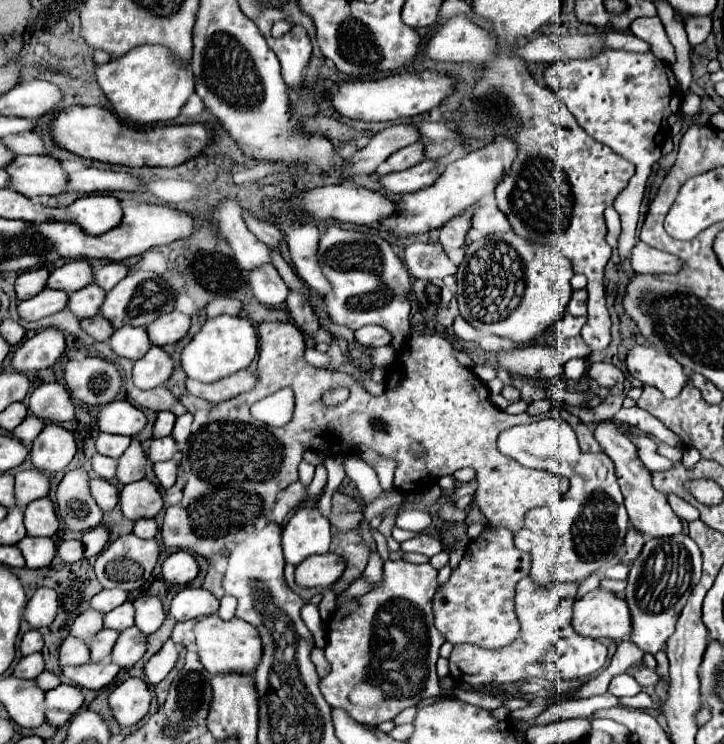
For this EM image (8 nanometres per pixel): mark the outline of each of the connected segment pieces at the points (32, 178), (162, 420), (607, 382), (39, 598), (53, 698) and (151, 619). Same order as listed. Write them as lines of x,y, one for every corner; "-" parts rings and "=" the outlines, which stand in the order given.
16,156
6,172
12,190
28,198
50,194
56,196
66,190
66,172
52,156
=
160,412
158,418
156,418
152,436
154,436
154,438
164,438
164,436
168,436
168,434
172,432
172,428
174,428
174,420
176,420
176,416
174,416
172,412
=
596,362
588,368
586,378
594,380
596,384
604,386
604,388
612,388
624,382
624,374
620,368
616,368
614,364
606,364
606,362
=
38,588
34,596
28,600
28,604
24,606
22,614
32,628
42,628
54,622
56,610
58,610
56,592
52,588
=
60,684
46,692
46,724
64,726
84,704
84,694
74,684
=
142,596
142,598
134,600
134,610
136,610
134,626
146,636
154,634
162,626
164,616
166,616
162,602
156,596

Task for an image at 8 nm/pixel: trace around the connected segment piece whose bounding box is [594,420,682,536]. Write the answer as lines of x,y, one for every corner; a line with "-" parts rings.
598,420
594,424
594,438
616,464
616,476
618,476
618,482
620,482
620,488
626,500
630,524
636,530
650,534
650,536
672,536
672,534
682,532
680,518
676,518
674,510
668,506
666,496
654,488
652,472
642,464
636,444
624,434
624,430
620,430
620,424
616,424
614,420

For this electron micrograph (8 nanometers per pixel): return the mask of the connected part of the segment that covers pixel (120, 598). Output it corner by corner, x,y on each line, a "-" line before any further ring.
102,590
102,592
98,592
98,594
90,600
90,608
96,610
96,612
106,614
106,612
110,612
112,608
124,604
126,598
128,598
128,594
126,594
124,590

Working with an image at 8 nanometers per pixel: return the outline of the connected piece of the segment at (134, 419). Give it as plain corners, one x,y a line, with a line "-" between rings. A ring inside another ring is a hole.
108,402
100,408
98,414
98,428
100,432
108,434
124,434
134,436
146,426
146,416
140,408
132,406
130,402

